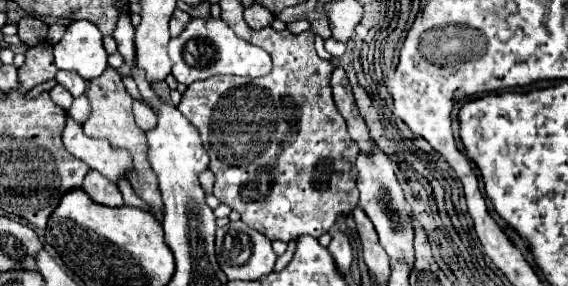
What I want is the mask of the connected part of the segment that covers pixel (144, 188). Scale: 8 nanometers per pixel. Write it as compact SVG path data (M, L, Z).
M106 67L106 71L96 77L96 79L90 79L86 83L86 97L90 101L90 117L86 119L84 123L84 133L88 137L98 137L98 139L108 139L114 147L122 147L126 151L130 151L132 159L134 159L134 167L136 167L136 183L132 185L136 195L142 197L152 213L156 215L156 219L160 221L160 211L164 209L162 205L162 199L160 199L160 191L158 191L158 179L156 179L156 173L152 171L150 163L148 163L148 141L146 141L146 135L144 131L138 129L136 121L134 121L134 115L132 115L132 97L128 95L124 83L122 83L122 75L112 69L112 67Z

